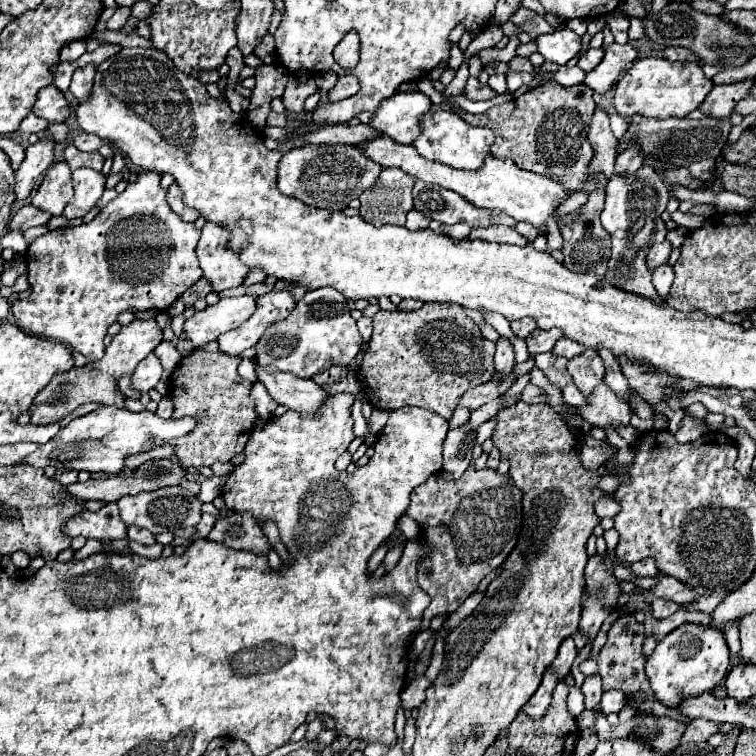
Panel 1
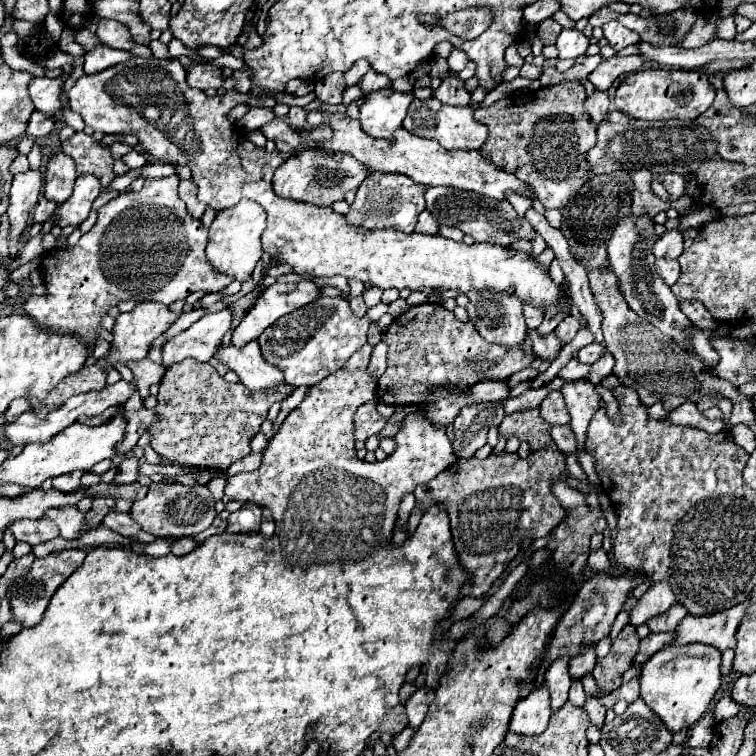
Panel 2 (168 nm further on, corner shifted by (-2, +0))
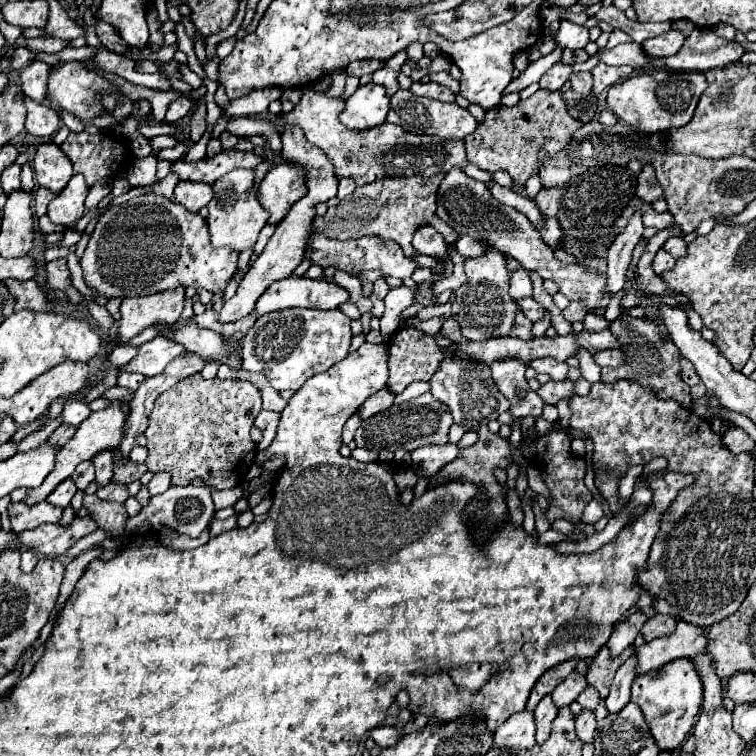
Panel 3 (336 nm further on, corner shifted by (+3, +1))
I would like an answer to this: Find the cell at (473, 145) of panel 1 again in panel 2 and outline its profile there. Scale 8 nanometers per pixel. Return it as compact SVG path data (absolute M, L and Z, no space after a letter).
M414 98L402 126L416 136L432 138L432 140L440 142L446 150L456 150L456 148L480 150L480 146L488 138L486 126L474 120L474 110L470 106L448 106L448 104L436 102L436 98L428 98L428 100L416 100Z

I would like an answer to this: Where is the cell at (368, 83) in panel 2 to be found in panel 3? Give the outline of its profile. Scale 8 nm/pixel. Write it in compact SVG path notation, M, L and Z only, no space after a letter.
M403 51L403 53L397 53L395 57L391 57L391 61L387 61L381 69L377 69L377 71L373 73L373 83L383 85L389 95L397 93L397 91L399 91L399 81L397 81L397 77L399 77L401 65L403 65L405 61L407 61L405 51Z

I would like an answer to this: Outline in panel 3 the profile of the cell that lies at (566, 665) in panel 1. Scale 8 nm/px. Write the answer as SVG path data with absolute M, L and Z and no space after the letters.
M545 695L537 709L535 709L535 723L537 723L537 743L543 743L549 737L551 723L557 717L557 707L549 695Z

